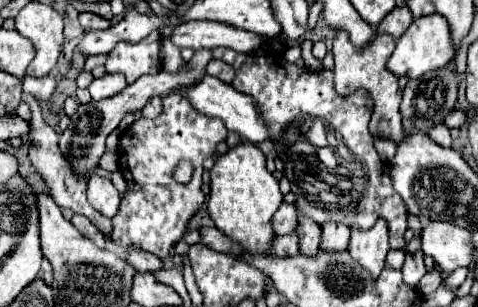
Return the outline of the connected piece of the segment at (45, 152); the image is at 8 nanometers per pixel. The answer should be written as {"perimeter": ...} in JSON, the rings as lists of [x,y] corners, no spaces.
{"perimeter":[[[34,105],[30,107],[32,109],[32,121],[30,121],[30,149],[28,149],[28,159],[32,163],[32,167],[40,173],[40,177],[44,179],[48,191],[50,191],[50,197],[58,203],[58,207],[62,209],[72,209],[74,213],[80,213],[84,217],[88,217],[104,235],[110,233],[112,229],[112,221],[108,217],[104,217],[102,213],[98,213],[94,207],[90,207],[88,199],[86,199],[86,181],[84,179],[74,179],[76,175],[70,171],[64,155],[60,153],[58,149],[58,135],[56,131],[44,123],[42,119],[42,111],[40,111],[40,105]]]}

